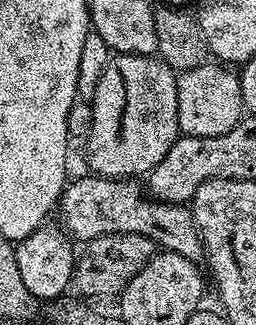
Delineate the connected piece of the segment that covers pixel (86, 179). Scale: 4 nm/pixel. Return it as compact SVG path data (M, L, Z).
M86 175L80 180L72 179L64 187L57 205L57 217L60 220L58 223L72 241L86 242L105 234L136 232L149 238L160 249L176 252L196 262L204 259L203 243L190 207L148 198L144 185L131 178Z

